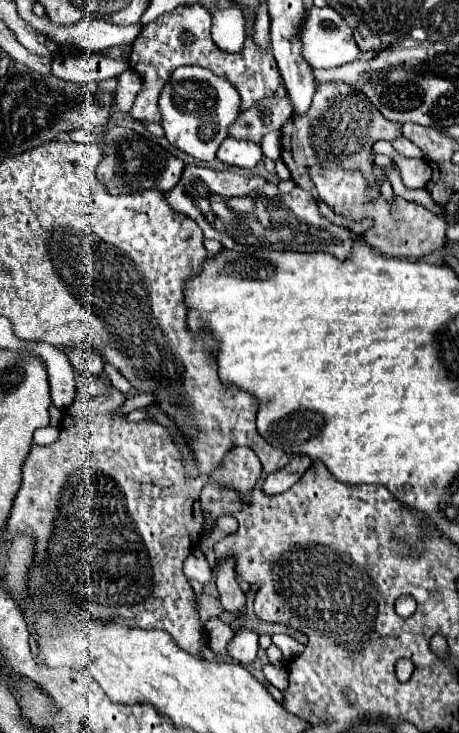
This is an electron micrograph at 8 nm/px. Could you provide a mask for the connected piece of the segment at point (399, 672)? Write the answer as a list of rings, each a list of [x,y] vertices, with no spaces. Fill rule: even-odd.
[[[400,659],[400,661],[396,663],[396,677],[398,677],[400,683],[406,683],[406,681],[410,679],[412,671],[414,671],[412,661],[408,661],[408,659]]]

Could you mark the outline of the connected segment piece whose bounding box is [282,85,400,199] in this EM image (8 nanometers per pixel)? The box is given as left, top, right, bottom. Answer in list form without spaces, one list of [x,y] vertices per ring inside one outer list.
[[[316,85],[316,93],[314,93],[314,101],[308,109],[308,113],[304,117],[292,117],[284,127],[282,127],[282,159],[286,163],[286,167],[292,173],[292,181],[302,187],[304,191],[310,191],[312,195],[316,193],[316,187],[310,179],[308,169],[312,165],[328,165],[328,167],[336,167],[336,169],[360,169],[366,177],[370,187],[371,199],[379,196],[380,179],[372,175],[372,143],[386,139],[386,141],[394,141],[396,137],[400,137],[398,125],[390,123],[388,119],[382,117],[382,113],[364,97],[360,97],[360,93],[356,93],[354,89],[348,89],[348,85]]]

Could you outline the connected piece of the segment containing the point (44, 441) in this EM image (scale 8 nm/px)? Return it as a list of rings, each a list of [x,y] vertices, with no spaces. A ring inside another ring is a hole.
[[[44,427],[44,429],[38,429],[34,433],[34,445],[40,445],[40,447],[46,447],[46,445],[52,445],[56,439],[58,439],[60,431],[54,429],[54,427]]]

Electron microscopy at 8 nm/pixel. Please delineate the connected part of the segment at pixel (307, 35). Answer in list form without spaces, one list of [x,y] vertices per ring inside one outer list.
[[[312,7],[310,11],[306,11],[302,25],[300,25],[300,31],[298,31],[298,41],[302,47],[304,59],[314,69],[332,69],[332,67],[338,67],[342,63],[354,61],[358,57],[358,47],[356,47],[352,29],[330,7]]]

